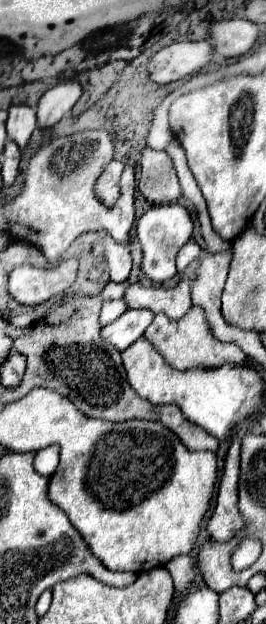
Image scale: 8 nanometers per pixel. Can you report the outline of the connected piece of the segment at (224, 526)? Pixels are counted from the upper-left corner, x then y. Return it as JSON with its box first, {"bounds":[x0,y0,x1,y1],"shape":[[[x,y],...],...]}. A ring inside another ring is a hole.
{"bounds":[207,433,245,541],"shape":[[[235,433],[231,437],[223,473],[219,477],[215,507],[211,517],[207,519],[207,531],[215,541],[227,541],[245,525],[243,517],[237,511],[237,481],[239,481],[239,435]]]}

